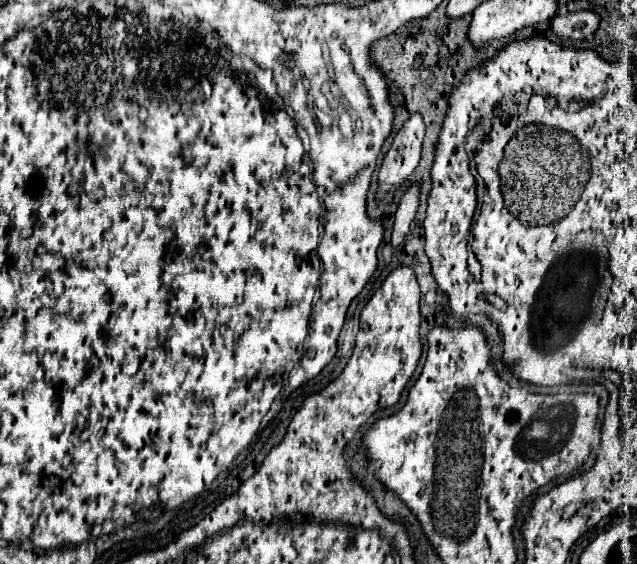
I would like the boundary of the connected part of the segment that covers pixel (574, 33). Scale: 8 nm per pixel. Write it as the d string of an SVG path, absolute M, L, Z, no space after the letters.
M576 11L566 15L556 15L550 21L552 33L556 33L560 39L570 41L582 41L596 33L598 29L598 15L592 11Z

